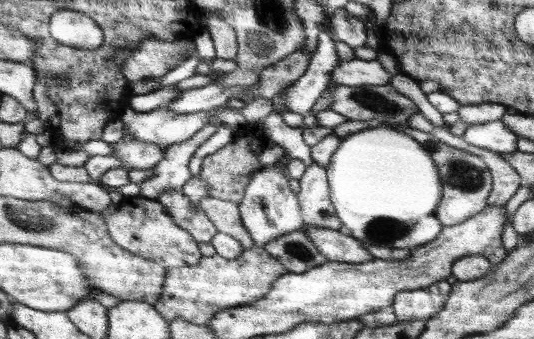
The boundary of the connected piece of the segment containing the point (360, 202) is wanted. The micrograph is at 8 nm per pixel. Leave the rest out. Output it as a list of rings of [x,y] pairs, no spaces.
[[[382,125],[380,127],[364,129],[358,133],[351,134],[351,136],[346,136],[340,140],[340,145],[333,153],[329,166],[326,167],[326,176],[329,186],[329,196],[331,196],[331,204],[333,204],[333,208],[335,208],[335,214],[342,221],[342,231],[351,236],[351,238],[355,238],[359,244],[413,250],[414,248],[419,248],[422,245],[427,245],[427,243],[435,241],[435,238],[438,238],[439,234],[445,228],[436,213],[437,206],[441,203],[443,186],[441,186],[441,180],[439,180],[433,156],[430,155],[429,151],[425,150],[419,142],[411,138],[408,134],[403,133],[403,131],[397,131],[397,129],[393,129],[391,126],[386,127]]]

